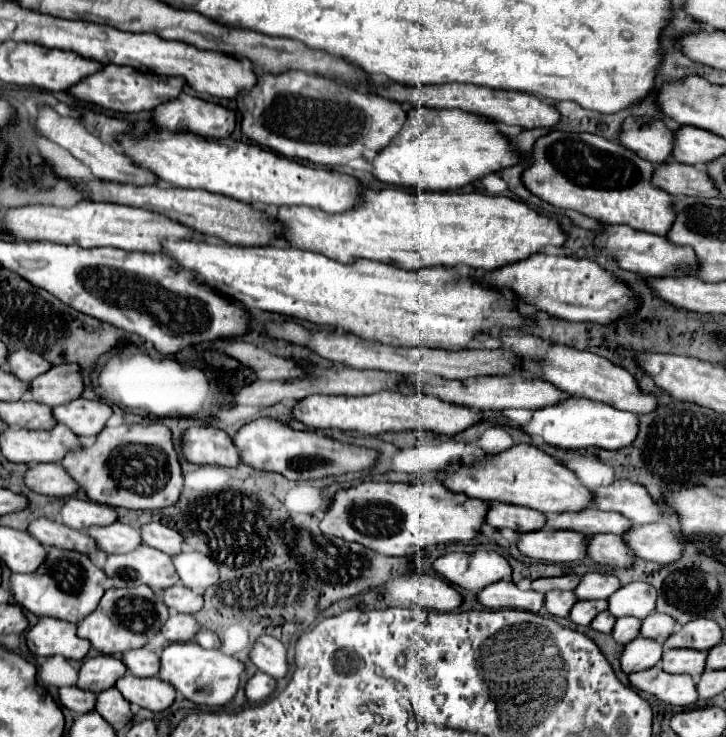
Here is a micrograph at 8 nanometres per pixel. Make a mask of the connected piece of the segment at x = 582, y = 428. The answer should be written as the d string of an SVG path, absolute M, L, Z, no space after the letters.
M567 398L547 408L533 410L533 418L521 428L529 436L541 436L547 444L561 448L561 450L581 450L589 446L617 450L631 444L637 436L637 416L631 412L617 410L609 404L599 404L595 400L585 398Z

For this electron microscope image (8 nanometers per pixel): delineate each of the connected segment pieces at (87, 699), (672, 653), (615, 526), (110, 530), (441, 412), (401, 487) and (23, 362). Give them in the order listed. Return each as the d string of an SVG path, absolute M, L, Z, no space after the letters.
M77 686L59 688L59 702L61 702L61 706L73 710L75 714L85 714L85 712L93 710L95 698L97 698L97 694L81 690Z
M667 648L663 650L659 666L671 674L689 674L693 678L699 678L701 672L705 670L705 658L707 652L689 648Z
M583 508L581 512L563 512L561 516L547 516L549 528L577 530L581 534L625 534L633 524L617 512L601 512L597 508Z
M113 522L109 526L85 528L83 532L89 534L89 538L95 540L97 548L101 548L105 554L129 552L137 548L137 544L141 544L141 534L135 528L121 522Z
M377 392L369 396L323 396L313 394L299 402L295 402L291 416L295 422L301 422L307 428L313 430L325 430L325 428L339 428L343 432L361 432L361 434L381 434L391 430L421 430L421 432L435 432L453 436L457 432L463 432L471 424L483 420L485 416L481 412L475 412L465 406L443 402L435 396L427 394L403 394L403 392Z
M365 480L335 492L319 522L319 530L325 536L363 544L383 556L411 556L431 544L465 542L475 538L487 510L489 502L449 492L439 482L397 484Z
M31 350L9 352L7 366L9 366L9 372L23 382L31 382L35 376L39 376L51 368L51 364L43 356L39 356L37 352L31 352Z

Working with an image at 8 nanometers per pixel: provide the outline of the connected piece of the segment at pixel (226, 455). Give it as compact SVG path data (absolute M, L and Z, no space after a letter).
M193 426L181 436L181 454L193 464L237 466L239 456L231 438L213 426Z

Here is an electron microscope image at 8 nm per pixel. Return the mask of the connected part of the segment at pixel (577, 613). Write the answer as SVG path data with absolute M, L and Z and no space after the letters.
M587 600L587 602L577 602L571 612L569 612L569 620L577 626L589 626L589 622L599 614L607 610L607 602L605 600Z

